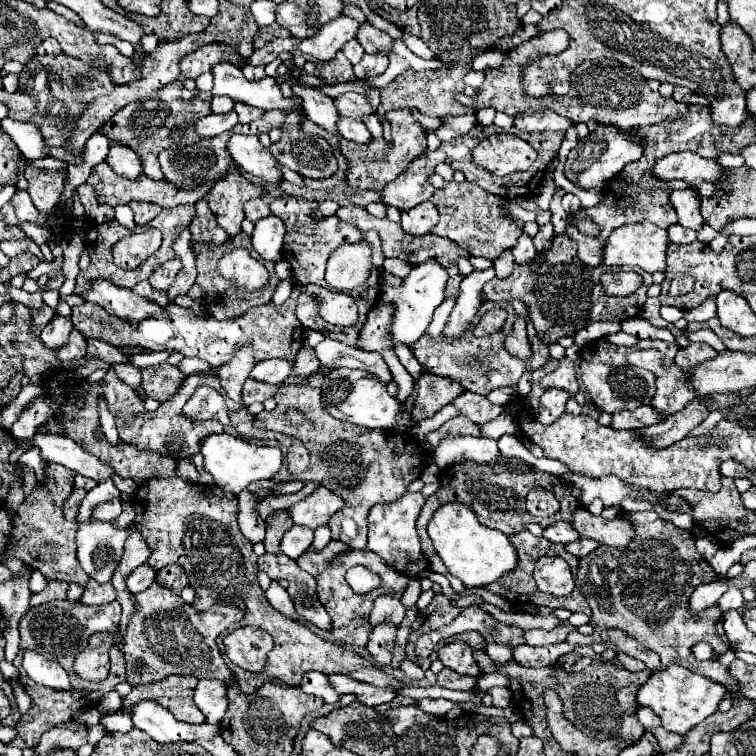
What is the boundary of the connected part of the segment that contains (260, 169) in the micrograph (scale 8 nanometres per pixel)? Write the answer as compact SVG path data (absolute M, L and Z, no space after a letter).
M233 134L227 150L231 150L233 162L245 170L247 174L261 178L267 184L277 186L283 182L283 174L279 170L279 162L273 158L269 148L265 148L257 136L243 136L243 134Z

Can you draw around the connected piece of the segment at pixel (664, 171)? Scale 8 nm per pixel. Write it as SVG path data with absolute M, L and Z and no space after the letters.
M677 152L677 154L667 154L659 160L655 160L651 174L659 180L687 180L689 184L699 184L703 180L707 182L717 182L721 178L723 168L715 160L701 158L695 152Z

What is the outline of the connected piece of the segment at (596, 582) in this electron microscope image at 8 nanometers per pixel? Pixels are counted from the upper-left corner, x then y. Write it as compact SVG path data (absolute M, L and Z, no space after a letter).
M649 516L649 526L647 526L647 522L635 522L635 538L631 540L629 546L625 546L625 548L599 546L599 550L595 550L595 554L589 554L589 560L581 560L581 568L577 570L577 584L581 586L581 592L587 600L587 604L593 606L593 618L591 618L591 624L595 628L595 632L591 634L593 642L599 642L599 634L603 630L621 628L623 632L627 632L641 644L645 644L649 650L657 652L661 658L661 668L665 668L673 662L679 664L679 660L687 658L687 668L691 672L711 678L711 680L723 684L725 688L733 690L735 680L731 678L731 674L727 672L725 666L715 664L715 662L697 662L691 654L691 646L697 642L703 642L703 640L705 642L709 640L713 644L715 652L723 652L729 648L729 644L725 646L727 638L725 638L725 630L723 630L721 610L717 606L705 610L699 616L687 614L687 602L689 602L691 592L699 584L705 584L711 580L717 580L717 574L713 572L709 562L697 552L693 534L677 528L675 524L671 524L667 520L661 520L659 516L657 518Z

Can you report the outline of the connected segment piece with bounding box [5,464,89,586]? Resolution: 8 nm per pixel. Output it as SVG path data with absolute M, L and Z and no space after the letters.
M47 464L45 466L45 484L39 486L25 498L25 502L15 510L13 514L13 530L11 538L7 540L5 554L15 556L23 560L27 566L41 570L47 580L65 580L65 582L77 582L81 586L87 584L87 574L79 566L77 560L77 546L75 546L75 534L77 534L77 522L67 522L63 518L63 502L73 490L73 470L67 470L59 464Z

